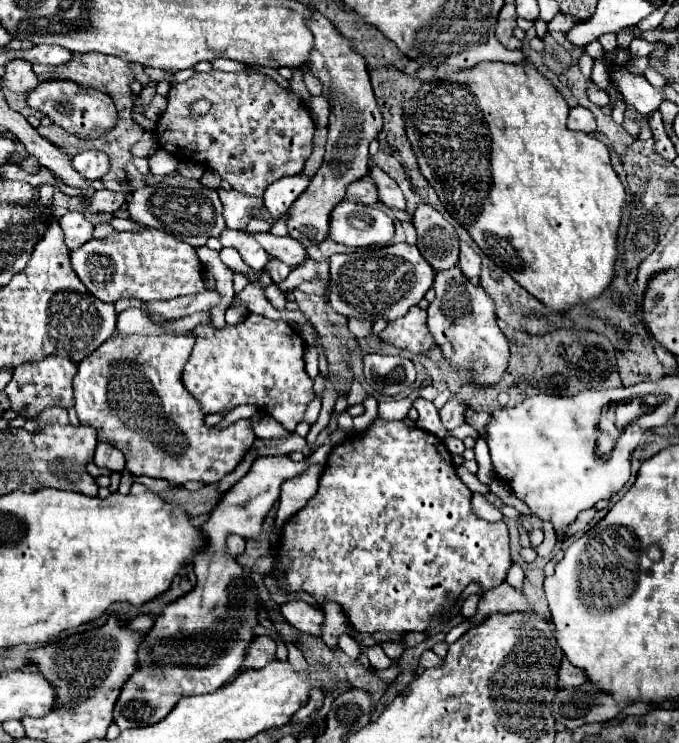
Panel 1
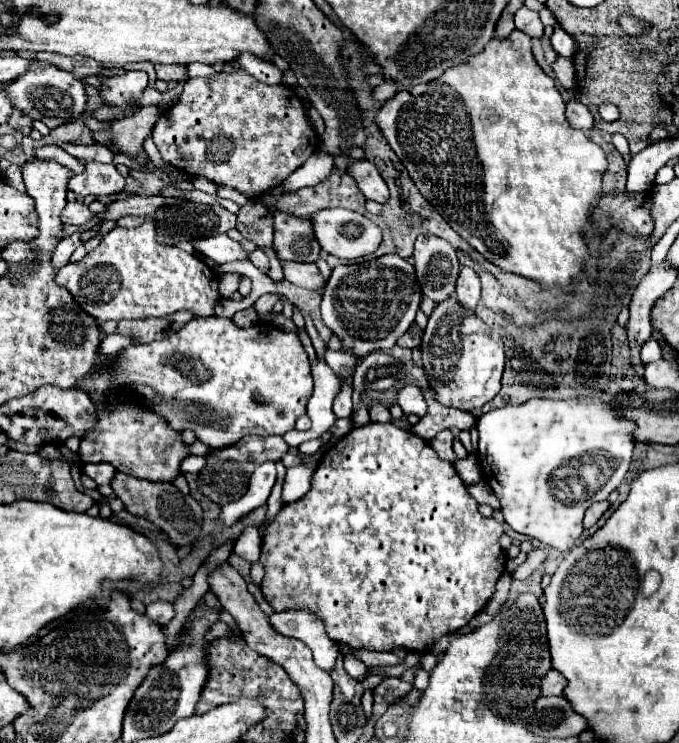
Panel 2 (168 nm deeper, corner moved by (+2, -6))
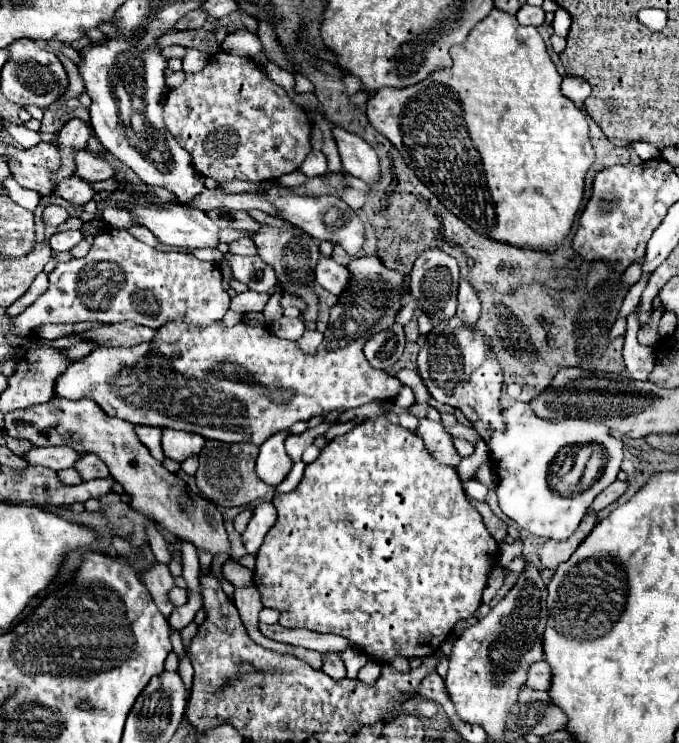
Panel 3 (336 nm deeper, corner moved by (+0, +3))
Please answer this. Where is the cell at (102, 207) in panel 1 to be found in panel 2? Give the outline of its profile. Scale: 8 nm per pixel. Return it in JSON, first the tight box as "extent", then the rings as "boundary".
{"extent":[62,201,94,225],"boundary":[[[72,201],[62,211],[62,223],[66,225],[84,225],[94,213],[82,201]]]}

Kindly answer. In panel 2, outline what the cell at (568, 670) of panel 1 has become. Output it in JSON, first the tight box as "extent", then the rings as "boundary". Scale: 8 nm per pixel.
{"extent":[542,669,566,695],"boundary":[[[550,669],[542,679],[542,695],[562,695],[566,687],[566,679],[558,675],[558,671]]]}

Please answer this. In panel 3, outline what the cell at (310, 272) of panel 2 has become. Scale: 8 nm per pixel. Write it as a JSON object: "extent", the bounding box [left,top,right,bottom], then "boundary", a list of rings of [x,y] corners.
{"extent":[314,258,348,296],"boundary":[[[320,258],[314,270],[314,278],[330,294],[340,296],[340,292],[348,284],[348,268],[336,264],[332,258]]]}

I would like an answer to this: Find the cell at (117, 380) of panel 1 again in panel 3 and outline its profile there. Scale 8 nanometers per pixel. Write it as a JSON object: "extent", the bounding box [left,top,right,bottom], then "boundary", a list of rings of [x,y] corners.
{"extent":[24,446,82,472],"boundary":[[[52,446],[52,448],[32,448],[24,458],[30,464],[40,464],[58,472],[74,468],[74,464],[82,458],[82,454],[76,452],[72,446]]]}

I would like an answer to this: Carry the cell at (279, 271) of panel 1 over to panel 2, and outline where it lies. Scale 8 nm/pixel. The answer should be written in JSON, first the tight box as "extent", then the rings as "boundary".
{"extent":[250,249,270,273],"boundary":[[[262,249],[252,251],[252,253],[250,253],[250,261],[252,261],[252,265],[258,267],[262,273],[268,273],[268,269],[270,269],[270,261],[268,261],[268,257],[266,257],[266,253],[264,253]]]}

